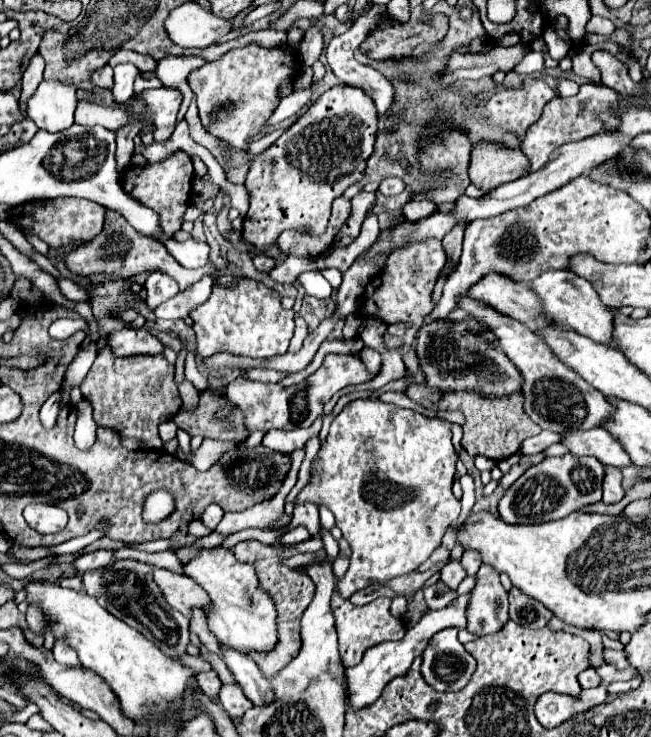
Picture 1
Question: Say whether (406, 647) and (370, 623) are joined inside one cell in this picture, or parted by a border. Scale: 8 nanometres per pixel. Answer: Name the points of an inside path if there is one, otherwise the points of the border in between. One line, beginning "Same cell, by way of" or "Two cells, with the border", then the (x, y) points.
Two cells, with the border (346, 669), (359, 665), (369, 648), (381, 642), (401, 640), (407, 633), (408, 627)

